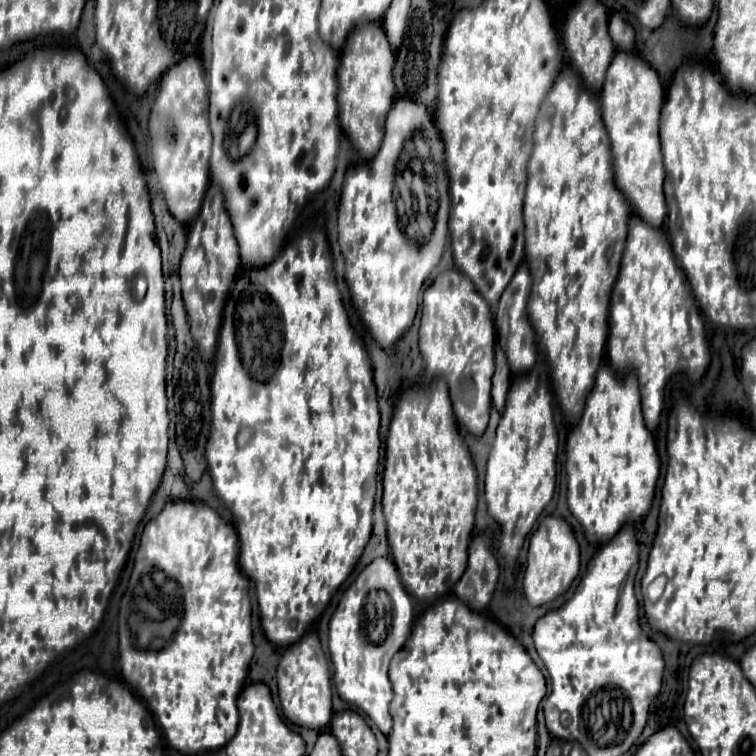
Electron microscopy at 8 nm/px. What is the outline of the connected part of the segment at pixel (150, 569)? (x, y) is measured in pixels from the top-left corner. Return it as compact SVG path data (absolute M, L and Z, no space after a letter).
M167 501L163 511L151 519L141 535L141 545L135 555L133 571L129 577L127 591L121 597L119 603L119 651L121 651L121 673L123 679L133 687L133 691L143 697L157 717L167 743L185 753L185 755L199 755L201 751L215 751L227 745L231 737L235 737L235 729L239 725L239 713L237 713L237 697L245 685L247 669L253 657L253 635L251 628L251 603L249 603L249 579L243 577L239 569L239 537L235 533L235 527L229 525L219 517L215 509L201 501Z

